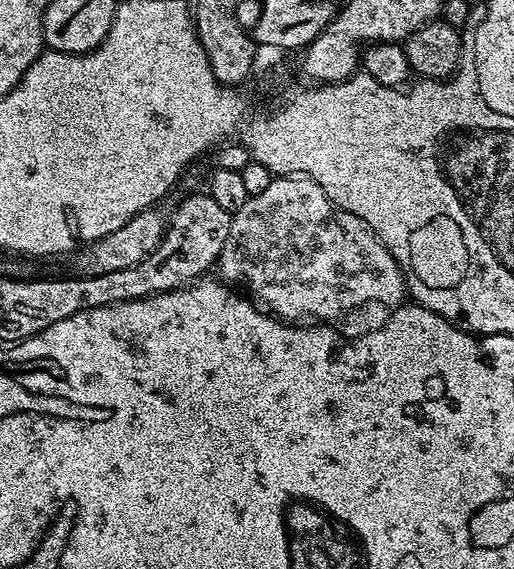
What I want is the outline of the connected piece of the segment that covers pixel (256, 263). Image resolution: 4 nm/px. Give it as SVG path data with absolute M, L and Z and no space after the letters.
M294 175L274 177L263 193L249 195L246 205L242 205L242 209L238 209L238 213L232 215L230 234L226 237L226 245L222 245L222 253L218 260L218 275L223 282L251 296L269 315L293 325L332 325L337 322L335 319L340 319L343 315L366 306L367 303L381 303L382 306L388 307L387 309L395 309L406 299L406 276L386 249L386 245L382 245L379 237L369 229L368 223L362 221L362 217L354 217L354 213L334 206L330 197L326 197L326 193L322 193L322 189L312 179Z

